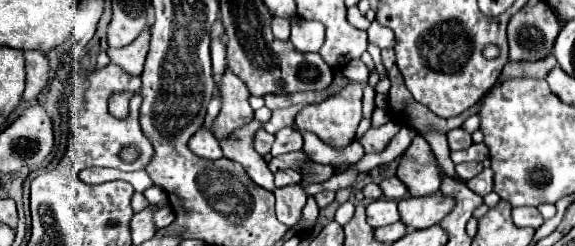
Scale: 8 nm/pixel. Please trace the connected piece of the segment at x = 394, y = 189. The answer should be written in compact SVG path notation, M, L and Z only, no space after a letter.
M389 178L389 180L383 180L381 184L381 190L383 190L383 196L385 198L391 198L391 200L401 200L407 196L407 186L403 186L401 180L397 178Z

